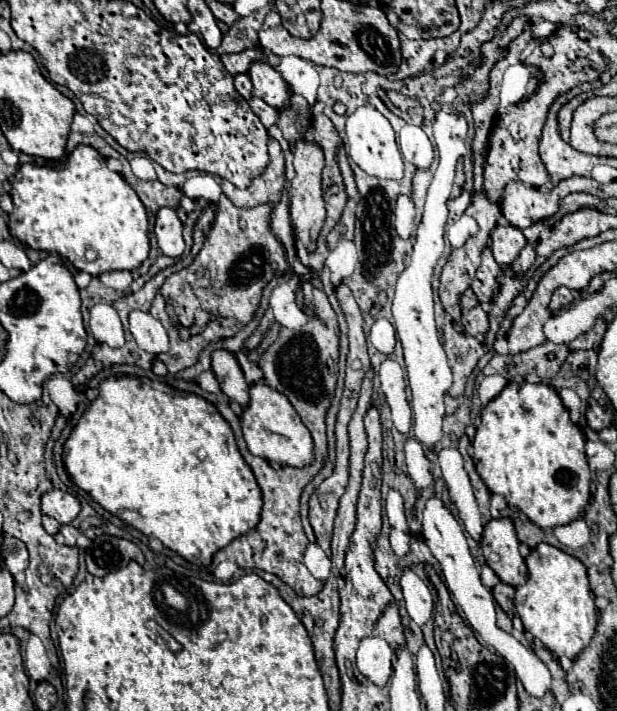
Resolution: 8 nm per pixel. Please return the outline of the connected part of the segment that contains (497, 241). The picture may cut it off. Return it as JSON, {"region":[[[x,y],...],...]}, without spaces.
{"region":[[[496,226],[490,234],[492,238],[492,254],[494,260],[500,266],[508,266],[514,262],[514,258],[518,256],[518,250],[522,250],[522,246],[526,244],[524,234],[520,232],[520,228],[514,226]]]}

